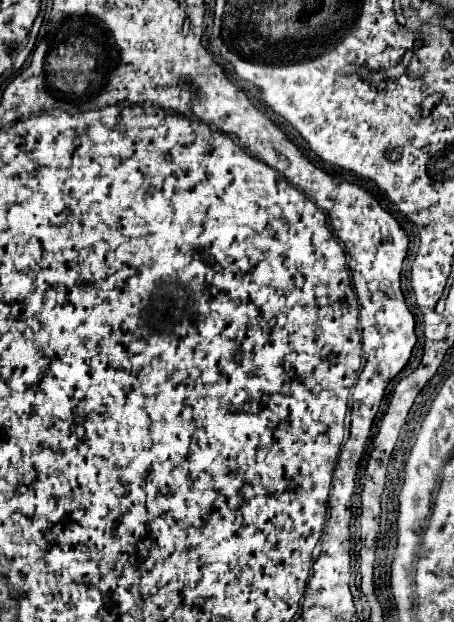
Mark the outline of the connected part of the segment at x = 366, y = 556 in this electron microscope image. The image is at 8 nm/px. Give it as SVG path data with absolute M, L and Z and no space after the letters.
M363 546L361 552L361 590L367 596L367 600L375 600L375 592L371 592L371 560L375 560L375 550L369 546Z

